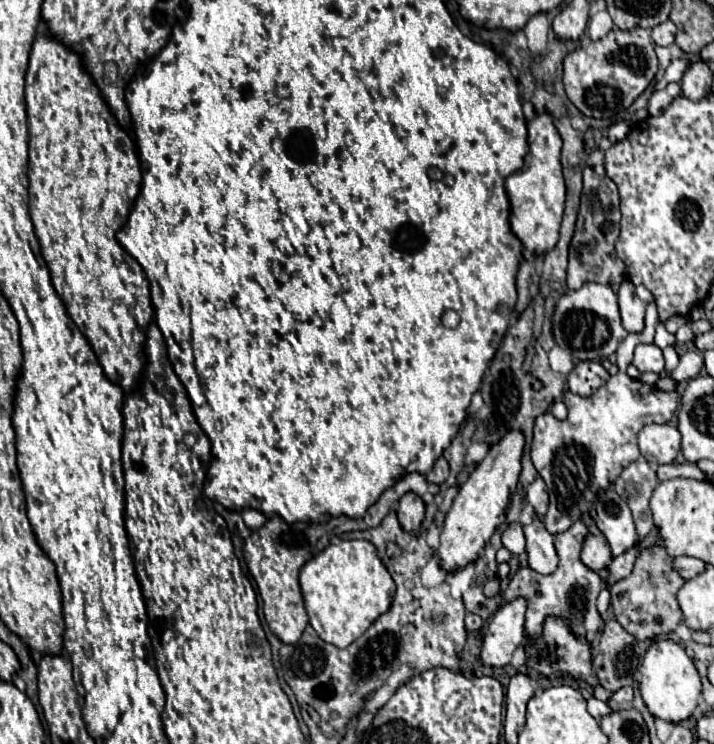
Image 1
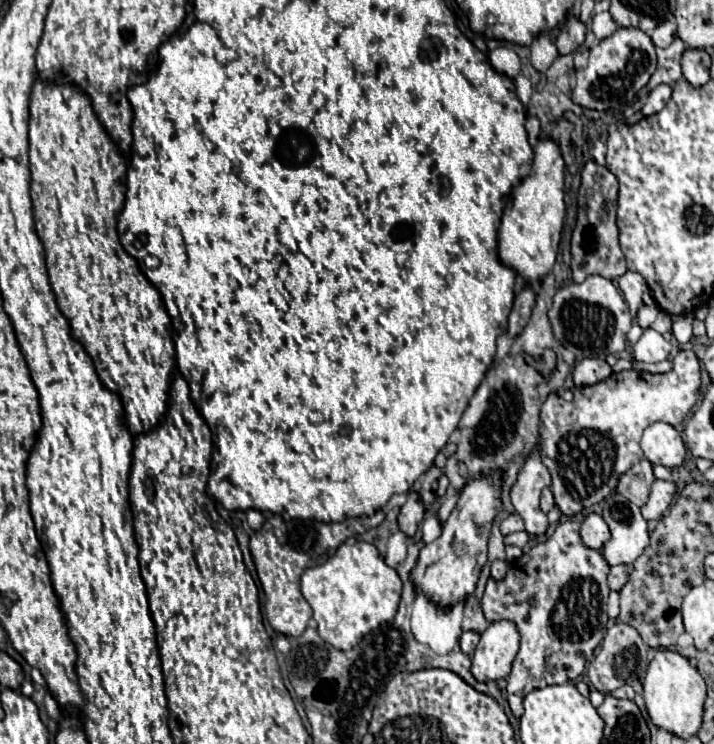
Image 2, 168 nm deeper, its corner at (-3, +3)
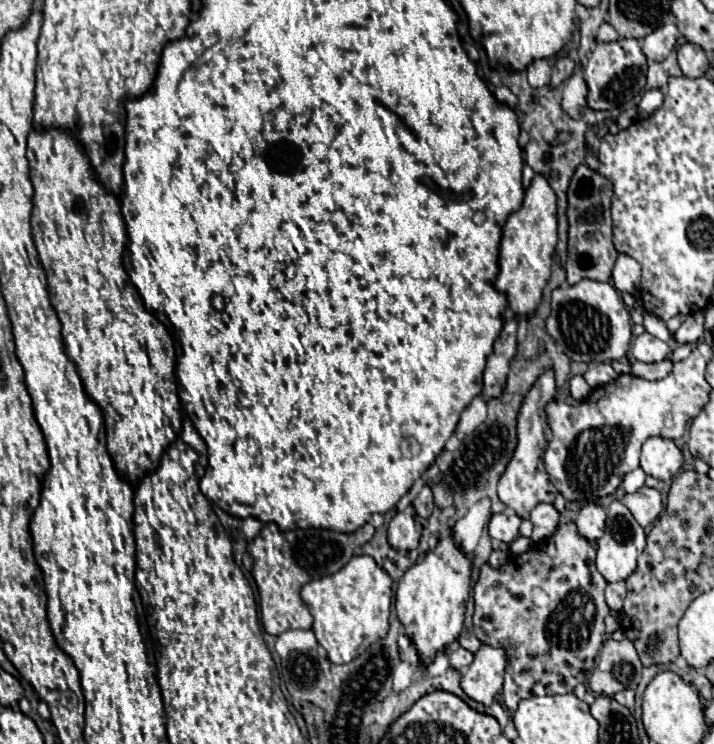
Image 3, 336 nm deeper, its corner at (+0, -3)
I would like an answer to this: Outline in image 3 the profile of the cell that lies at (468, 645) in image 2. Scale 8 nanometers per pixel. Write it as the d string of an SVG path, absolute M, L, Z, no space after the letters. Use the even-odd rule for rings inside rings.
M458 648L456 652L452 652L450 654L450 668L456 668L458 672L460 670L464 670L466 666L470 666L472 664L472 652L468 652L468 650L464 650L464 648Z

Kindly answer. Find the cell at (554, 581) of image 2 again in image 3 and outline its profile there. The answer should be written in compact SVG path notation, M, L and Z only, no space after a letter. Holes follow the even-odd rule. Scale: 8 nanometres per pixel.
M574 522L560 524L554 536L536 544L522 556L512 556L506 564L492 568L490 564L480 566L480 576L474 586L474 636L492 648L504 648L508 660L508 672L512 674L514 686L504 686L504 704L510 712L516 710L520 698L544 696L544 694L568 694L582 684L594 666L594 658L600 652L606 632L604 618L610 612L604 590L606 580L594 566L596 548L584 536L580 536Z

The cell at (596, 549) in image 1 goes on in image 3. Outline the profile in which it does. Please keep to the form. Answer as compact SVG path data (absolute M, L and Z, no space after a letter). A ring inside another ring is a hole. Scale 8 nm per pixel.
M588 502L578 512L578 518L574 520L578 526L578 532L590 540L596 542L604 534L604 522L606 522L606 510L594 502Z

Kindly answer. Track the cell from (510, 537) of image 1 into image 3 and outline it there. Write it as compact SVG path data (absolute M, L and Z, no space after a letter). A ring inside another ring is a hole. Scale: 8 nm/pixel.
M502 512L502 514L492 514L488 532L494 542L510 544L518 538L518 526L520 526L520 518L514 512Z

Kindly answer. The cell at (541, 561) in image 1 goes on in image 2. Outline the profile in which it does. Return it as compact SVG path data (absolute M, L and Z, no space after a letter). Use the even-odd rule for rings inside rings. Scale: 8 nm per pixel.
M533 452L511 488L511 502L525 522L525 532L537 538L545 536L549 530L547 514L543 514L539 508L539 494L547 486L551 486L549 470L539 460L539 452Z

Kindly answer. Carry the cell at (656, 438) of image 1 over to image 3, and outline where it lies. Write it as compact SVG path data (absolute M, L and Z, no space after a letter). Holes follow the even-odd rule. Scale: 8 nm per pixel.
M648 438L642 446L642 470L658 480L670 480L682 468L682 452L668 438Z

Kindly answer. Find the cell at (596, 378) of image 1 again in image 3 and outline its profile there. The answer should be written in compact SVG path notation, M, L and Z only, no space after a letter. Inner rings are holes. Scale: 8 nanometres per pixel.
M592 364L592 366L586 370L586 374L584 374L586 382L588 382L592 388L610 384L612 380L616 380L616 376L618 376L618 374L614 372L614 368L612 368L610 364Z

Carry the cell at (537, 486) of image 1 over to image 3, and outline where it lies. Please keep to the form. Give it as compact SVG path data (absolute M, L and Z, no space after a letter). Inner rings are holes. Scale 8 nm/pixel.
M538 504L530 512L530 522L534 524L532 540L540 542L540 540L552 536L552 532L556 532L556 528L560 524L560 512L552 504Z

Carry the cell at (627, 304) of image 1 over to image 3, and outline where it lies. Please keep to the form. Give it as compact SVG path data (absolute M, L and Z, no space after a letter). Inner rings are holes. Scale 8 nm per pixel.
M620 254L614 270L612 270L612 282L616 286L618 292L628 292L632 296L638 298L638 290L640 290L640 264L628 256L628 254Z

